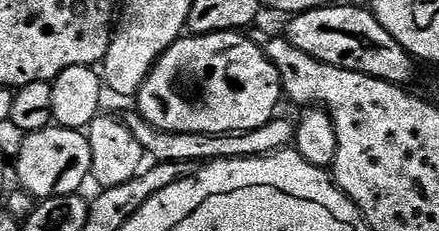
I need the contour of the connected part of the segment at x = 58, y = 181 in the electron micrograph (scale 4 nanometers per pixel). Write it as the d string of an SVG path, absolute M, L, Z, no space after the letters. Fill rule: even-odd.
M51 126L25 137L18 152L18 180L21 191L30 193L35 201L51 200L53 196L81 193L82 183L91 179L92 150L90 137L77 128Z

